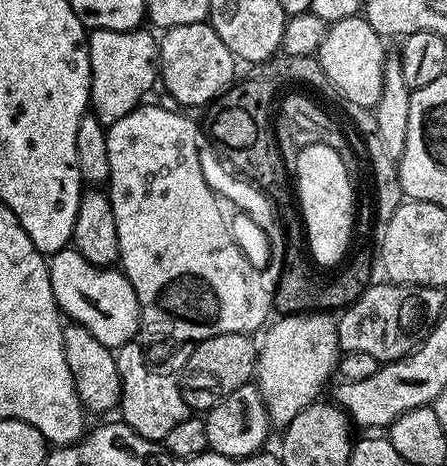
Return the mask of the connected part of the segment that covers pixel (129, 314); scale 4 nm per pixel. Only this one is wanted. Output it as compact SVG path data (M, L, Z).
M65 249L57 251L55 255L51 256L48 272L61 316L67 317L73 323L81 323L83 327L90 329L90 333L94 333L94 337L98 337L98 341L102 341L102 345L113 349L118 349L137 338L136 335L140 331L140 306L138 297L134 293L134 285L130 285L123 270L112 267L96 267L90 261L86 261L86 257L82 257L82 253L78 253L75 249Z

